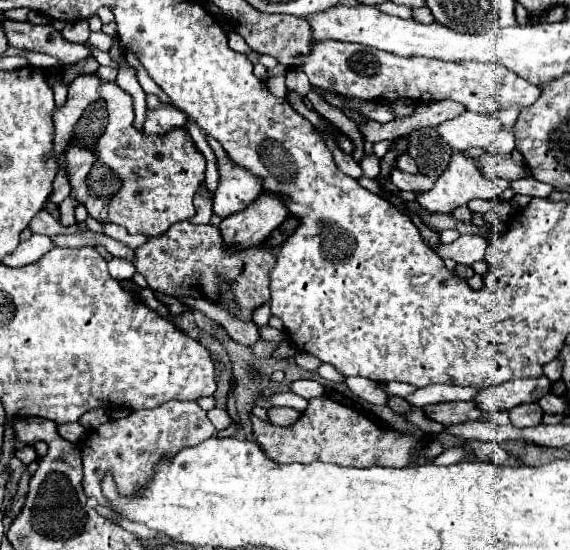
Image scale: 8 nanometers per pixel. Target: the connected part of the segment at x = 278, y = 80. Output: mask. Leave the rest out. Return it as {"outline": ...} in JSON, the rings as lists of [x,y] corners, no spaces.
{"outline":[[[285,73],[276,77],[270,77],[266,81],[268,90],[277,98],[284,98],[287,95],[287,88],[285,85]]]}

